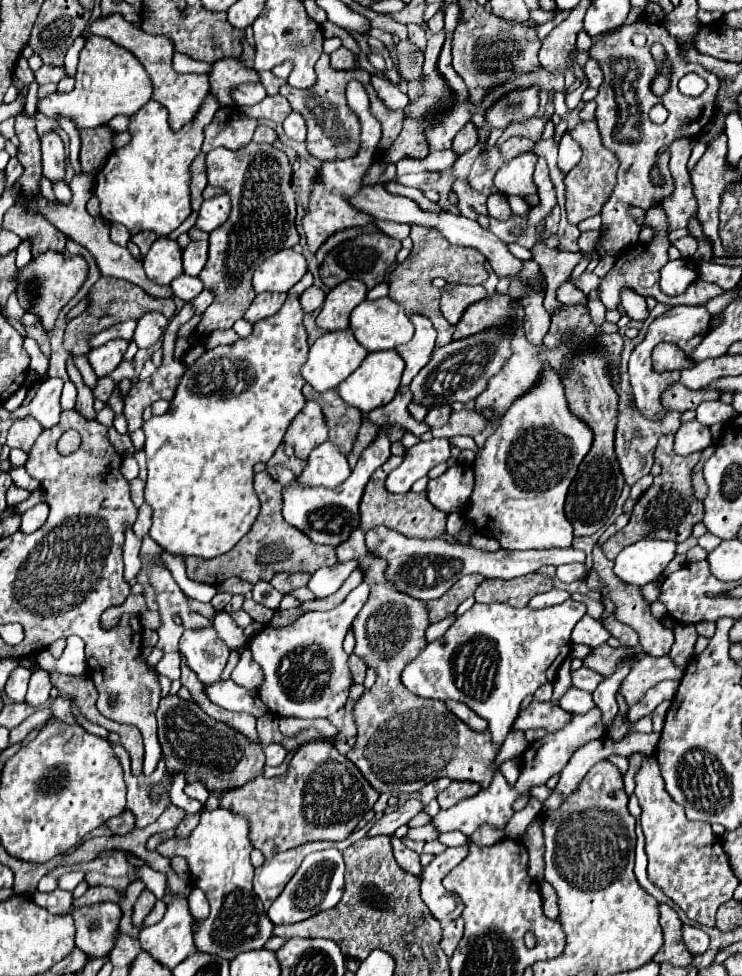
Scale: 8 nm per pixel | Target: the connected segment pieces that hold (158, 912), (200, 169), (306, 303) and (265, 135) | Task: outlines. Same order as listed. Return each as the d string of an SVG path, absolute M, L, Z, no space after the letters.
M156 901L154 909L148 913L148 917L144 919L144 925L142 927L150 927L150 925L156 925L162 917L164 917L164 911L166 911L166 903L164 901Z
M200 153L194 163L190 165L190 199L192 199L192 211L198 211L202 205L202 191L208 185L206 181L206 165L204 165L204 153Z
M312 285L312 287L308 287L308 289L300 295L300 305L302 305L302 309L304 309L306 313L312 313L312 311L316 311L316 309L322 307L324 297L326 297L324 291Z
M258 125L258 129L254 131L254 141L256 143L274 143L276 133L274 133L274 129L270 129L266 125Z

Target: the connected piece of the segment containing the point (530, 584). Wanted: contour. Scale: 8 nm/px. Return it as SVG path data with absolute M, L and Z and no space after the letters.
M530 573L516 579L486 579L478 585L474 597L476 603L506 603L510 607L522 609L528 601L540 593L552 589L552 581L542 573Z

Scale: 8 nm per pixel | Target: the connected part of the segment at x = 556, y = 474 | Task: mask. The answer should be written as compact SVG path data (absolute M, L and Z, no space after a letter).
M546 363L542 367L542 377L530 387L524 395L520 395L510 409L502 415L500 425L492 437L484 443L474 461L476 469L476 485L464 515L472 519L472 525L478 533L494 537L504 549L566 549L572 545L572 523L564 515L564 501L568 487L578 471L578 465L586 457L590 449L590 429L574 417L566 405L564 389L560 377Z

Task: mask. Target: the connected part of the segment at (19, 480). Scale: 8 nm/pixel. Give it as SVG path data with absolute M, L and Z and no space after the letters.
M14 467L14 469L10 471L10 475L12 475L13 483L16 483L18 487L24 487L24 489L28 489L28 491L34 491L34 489L40 487L38 481L34 481L34 479L26 473L24 467Z

